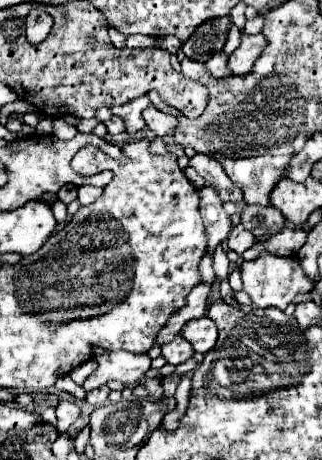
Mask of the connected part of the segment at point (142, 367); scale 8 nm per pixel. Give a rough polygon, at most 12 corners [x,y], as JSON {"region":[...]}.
{"region":[[129,351],[93,355],[97,369],[87,392],[113,379],[137,383],[151,367],[149,355]]}

